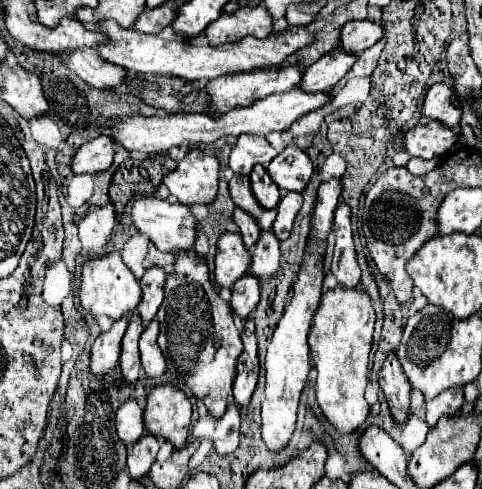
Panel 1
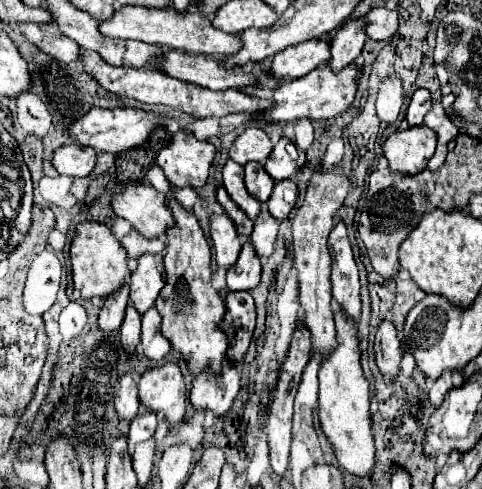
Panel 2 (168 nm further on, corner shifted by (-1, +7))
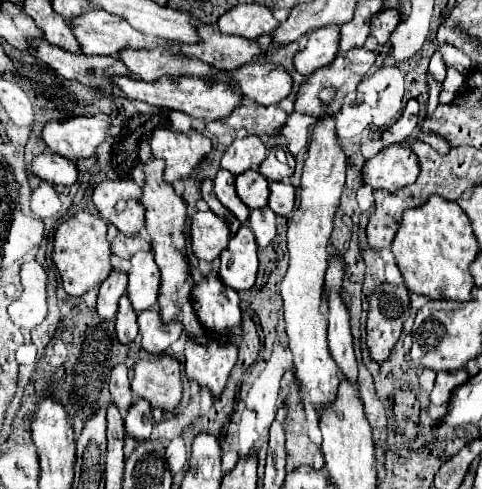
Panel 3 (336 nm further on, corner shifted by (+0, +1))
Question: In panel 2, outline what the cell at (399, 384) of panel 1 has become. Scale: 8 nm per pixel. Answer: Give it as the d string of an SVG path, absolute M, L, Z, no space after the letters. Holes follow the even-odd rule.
M382 322L376 340L374 340L376 364L378 370L386 380L396 380L400 374L400 360L402 360L402 342L396 336L396 328L392 322Z

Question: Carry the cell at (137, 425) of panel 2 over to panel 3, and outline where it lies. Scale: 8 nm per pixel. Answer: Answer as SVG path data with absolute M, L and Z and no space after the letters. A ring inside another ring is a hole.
M137 400L133 406L127 410L125 416L125 430L137 438L149 438L153 428L153 418L151 418L151 406L149 402Z

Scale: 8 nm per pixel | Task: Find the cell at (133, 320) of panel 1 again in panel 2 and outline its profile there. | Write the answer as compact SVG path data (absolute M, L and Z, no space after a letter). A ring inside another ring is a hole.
M128 304L126 318L120 326L120 342L126 354L134 354L136 346L140 344L140 314L136 308L132 308L132 304Z

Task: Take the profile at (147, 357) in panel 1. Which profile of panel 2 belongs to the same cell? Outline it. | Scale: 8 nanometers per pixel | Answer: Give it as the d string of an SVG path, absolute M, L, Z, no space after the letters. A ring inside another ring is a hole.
M150 308L142 316L142 350L148 360L160 362L170 352L170 342L160 334L160 314Z

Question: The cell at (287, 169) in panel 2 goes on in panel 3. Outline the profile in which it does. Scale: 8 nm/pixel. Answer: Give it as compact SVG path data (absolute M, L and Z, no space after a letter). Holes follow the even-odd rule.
M273 148L273 150L269 150L269 156L261 162L259 172L267 180L287 180L295 172L295 158L287 152L287 162L279 162L275 158L275 148Z

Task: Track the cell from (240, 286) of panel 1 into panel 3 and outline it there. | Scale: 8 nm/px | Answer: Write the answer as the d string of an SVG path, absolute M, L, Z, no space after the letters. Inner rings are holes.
M241 224L239 232L229 240L227 248L219 256L219 276L225 286L233 290L249 290L257 276L257 244L247 224Z

